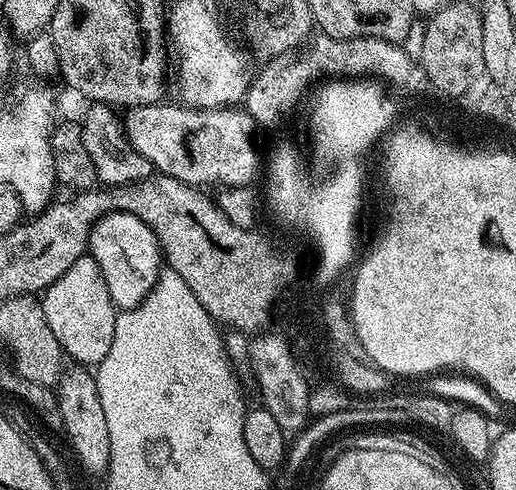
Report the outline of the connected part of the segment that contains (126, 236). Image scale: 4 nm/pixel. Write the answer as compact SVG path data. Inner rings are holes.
M112 212L97 221L89 232L88 255L98 264L106 284L108 296L118 309L134 308L145 300L157 285L157 276L163 267L161 247L147 222L135 218L135 214Z

